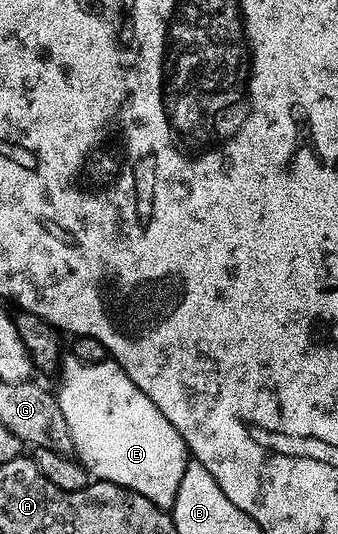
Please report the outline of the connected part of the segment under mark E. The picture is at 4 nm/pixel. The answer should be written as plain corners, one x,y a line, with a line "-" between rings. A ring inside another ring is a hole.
68,354
61,360
58,376
62,380
56,397
72,432
74,454
79,462
85,468
91,469
99,481
128,488
144,496
161,510
171,511
190,463
189,446
186,444
186,439
180,436
179,430
160,412
160,408
140,391
116,361
85,364
73,354

